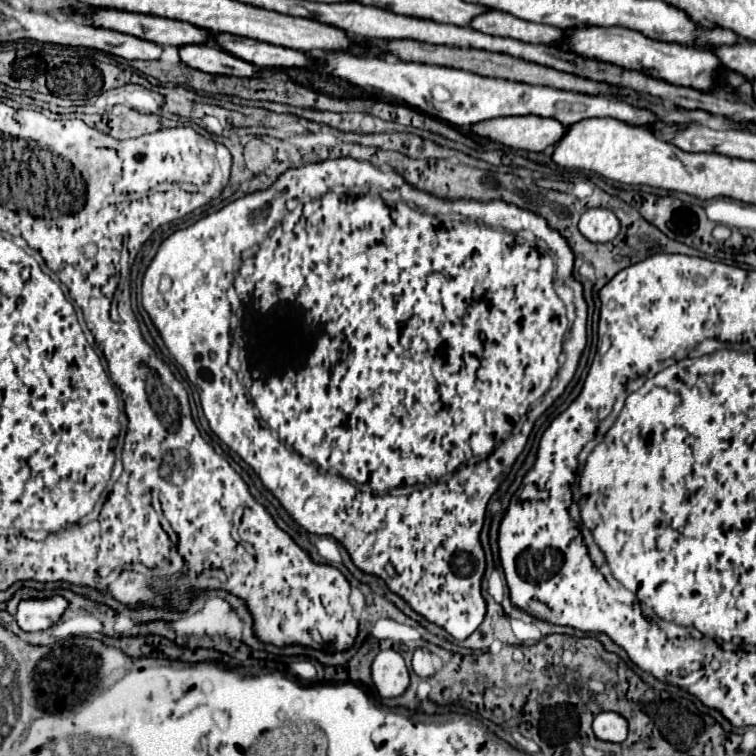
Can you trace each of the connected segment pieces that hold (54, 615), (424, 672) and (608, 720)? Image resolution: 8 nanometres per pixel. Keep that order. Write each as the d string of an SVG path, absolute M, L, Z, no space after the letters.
M51 597L45 601L29 599L19 603L15 619L23 631L41 631L49 629L63 615L65 609L67 601L63 597Z
M417 649L415 655L413 655L413 671L421 677L421 679L427 679L435 673L435 667L433 667L433 655L427 651L427 649Z
M599 713L593 721L593 733L601 741L623 743L627 739L627 721L617 713Z

